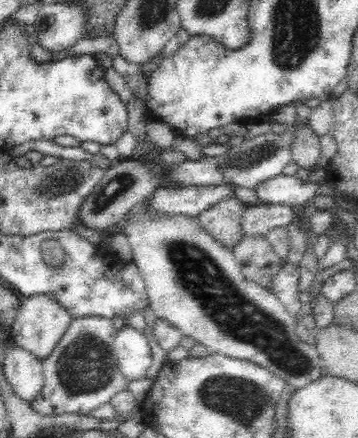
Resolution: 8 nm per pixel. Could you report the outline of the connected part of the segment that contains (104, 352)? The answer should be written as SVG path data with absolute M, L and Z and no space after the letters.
M78 316L68 325L68 330L52 354L41 361L44 386L42 392L28 402L32 409L44 415L89 413L106 404L122 389L127 388L128 380L117 367L116 355L112 351L117 330L112 319L103 316Z

